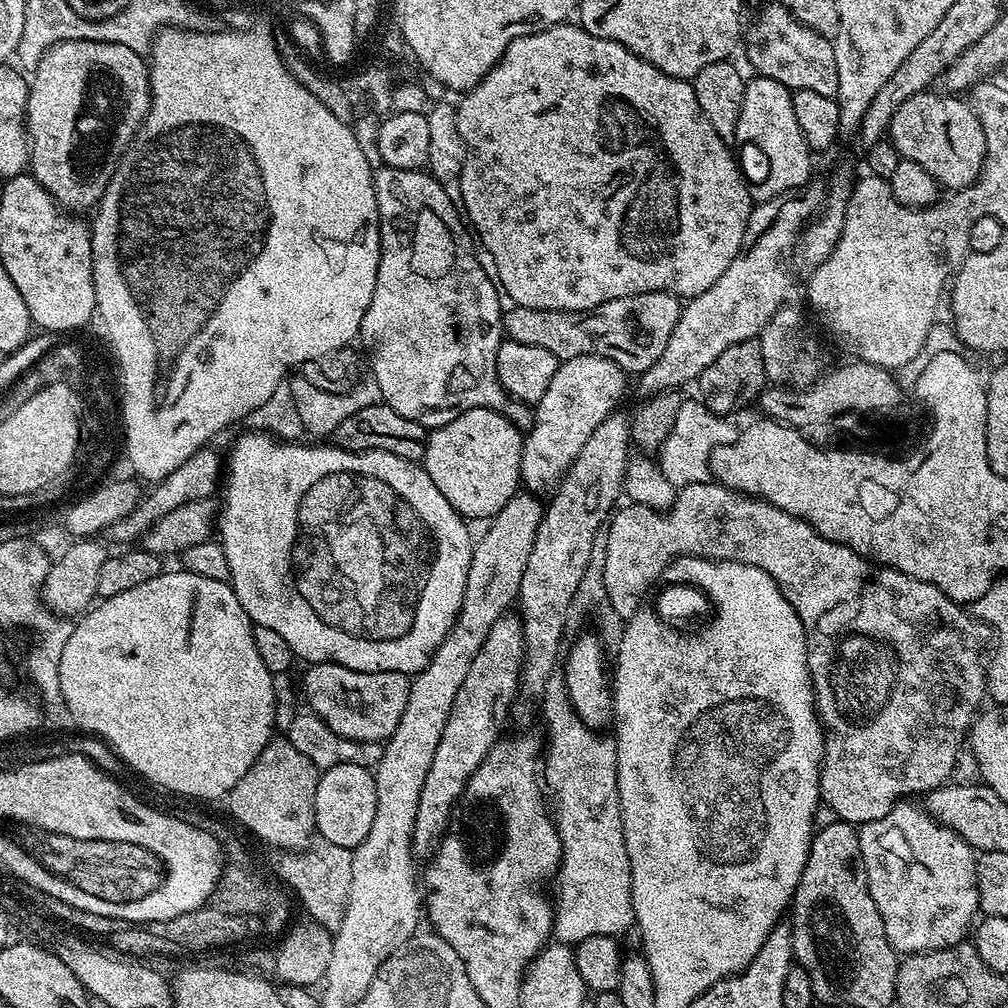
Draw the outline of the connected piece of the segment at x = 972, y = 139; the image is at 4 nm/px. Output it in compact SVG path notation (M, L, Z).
M925 90L906 98L892 115L886 136L903 159L918 162L918 166L930 173L941 189L969 188L980 179L980 171L984 169L986 134L976 117L975 108L967 99L937 92Z

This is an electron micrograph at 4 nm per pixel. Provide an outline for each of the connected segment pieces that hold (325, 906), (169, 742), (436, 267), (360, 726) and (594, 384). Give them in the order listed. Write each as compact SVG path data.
M317 839L303 852L295 857L284 860L284 876L299 888L308 904L312 922L322 925L329 930L342 926L344 911L350 898L350 878L352 877L353 849L334 846L334 842Z
M164 570L160 575L150 578L150 582L142 582L142 586L133 586L123 594L103 597L73 623L73 633L62 651L59 667L62 698L73 714L76 728L97 732L102 739L109 740L113 750L138 775L145 776L150 783L157 784L160 788L169 788L177 797L185 792L193 792L199 800L204 801L219 801L228 796L231 789L238 786L242 774L246 774L246 770L254 766L258 754L262 754L262 750L274 738L272 727L276 724L276 684L272 681L275 680L273 672L266 670L266 665L258 654L258 646L254 646L253 627L229 581L202 578L202 574L193 572Z
M381 166L374 172L374 190L378 202L378 218L380 219L380 261L378 262L378 278L374 286L374 298L370 298L370 306L366 306L366 314L362 318L359 339L364 340L368 348L368 356L372 359L370 375L377 380L383 403L391 406L402 418L417 422L429 430L441 428L453 421L458 414L466 409L488 408L495 412L503 412L512 424L516 425L516 416L520 416L519 400L509 397L501 383L498 382L496 359L498 346L502 339L504 322L502 319L502 305L499 302L500 288L498 284L486 276L482 266L479 265L477 245L474 243L473 233L458 207L457 201L448 196L448 188L441 181L432 177L424 170L398 170Z
M314 664L307 670L304 696L312 715L344 738L387 741L406 710L409 677L400 672L359 672L337 664Z
M579 356L560 363L546 394L542 394L542 398L534 405L532 427L527 429L524 436L520 479L527 491L533 494L543 493L543 488L551 489L568 471L574 458L578 458L578 450L586 446L590 434L594 434L594 430L602 426L602 422L611 412L617 411L616 399L624 392L624 380L626 373L617 364L601 356Z

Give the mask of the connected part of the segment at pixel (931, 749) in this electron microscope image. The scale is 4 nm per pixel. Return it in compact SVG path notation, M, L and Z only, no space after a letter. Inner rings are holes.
M709 482L707 484L687 484L687 486L677 491L676 501L668 507L667 512L659 512L650 506L642 506L641 504L634 504L631 502L625 503L625 505L625 508L617 507L615 511L611 513L610 519L607 521L606 536L608 532L608 541L604 544L604 568L602 567L602 575L604 578L603 599L606 601L607 607L612 608L614 614L618 614L625 622L632 617L635 612L641 611L643 604L640 603L643 602L644 595L651 590L652 583L654 583L656 579L659 581L661 577L663 577L665 569L668 568L673 560L678 559L679 556L704 556L707 560L733 560L734 562L742 562L750 566L758 566L762 570L766 570L766 574L770 574L770 578L774 578L778 590L782 590L782 594L788 599L790 606L794 606L794 610L798 614L798 618L802 622L804 633L806 634L808 673L812 679L812 694L816 702L816 715L819 719L820 727L824 729L824 760L820 763L820 798L823 803L828 804L829 808L834 810L836 817L843 821L843 823L859 826L874 822L878 818L886 818L886 814L890 814L890 810L901 798L916 798L912 796L918 795L917 797L919 797L921 794L930 793L953 779L952 771L956 768L956 759L960 756L960 747L965 747L966 737L972 727L972 722L981 711L982 705L985 703L983 700L986 700L986 660L984 664L984 647L986 647L987 644L989 647L990 644L990 629L988 625L981 624L965 605L954 603L946 594L942 594L942 590L938 590L938 586L934 586L930 582L922 582L918 578L910 578L898 570L884 567L883 564L873 564L872 561L868 560L866 557L859 556L857 552L850 550L845 544L830 542L826 538L822 538L822 534L818 534L818 530L814 530L814 526L812 524L807 524L802 518L798 518L794 514L786 514L786 510L782 510L778 506L774 506L765 500L760 500L756 496L748 496L745 492L736 492L734 489L726 487L725 484L718 484L715 482Z

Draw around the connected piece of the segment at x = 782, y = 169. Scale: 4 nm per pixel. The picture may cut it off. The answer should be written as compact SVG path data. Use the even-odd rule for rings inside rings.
M756 74L753 75L753 80L749 79L744 85L744 97L742 98L742 110L740 111L740 117L738 118L738 126L736 127L736 140L739 143L749 144L750 147L756 148L758 155L764 159L765 168L761 170L760 177L755 181L754 179L748 185L748 192L753 198L753 201L759 202L761 200L769 200L775 196L780 196L782 193L789 190L795 190L803 188L805 184L809 183L810 177L808 176L812 172L812 159L814 159L813 153L810 151L806 138L802 138L802 130L798 130L798 122L794 119L794 106L792 105L792 92L782 82L774 82L774 78L766 78L765 76Z

